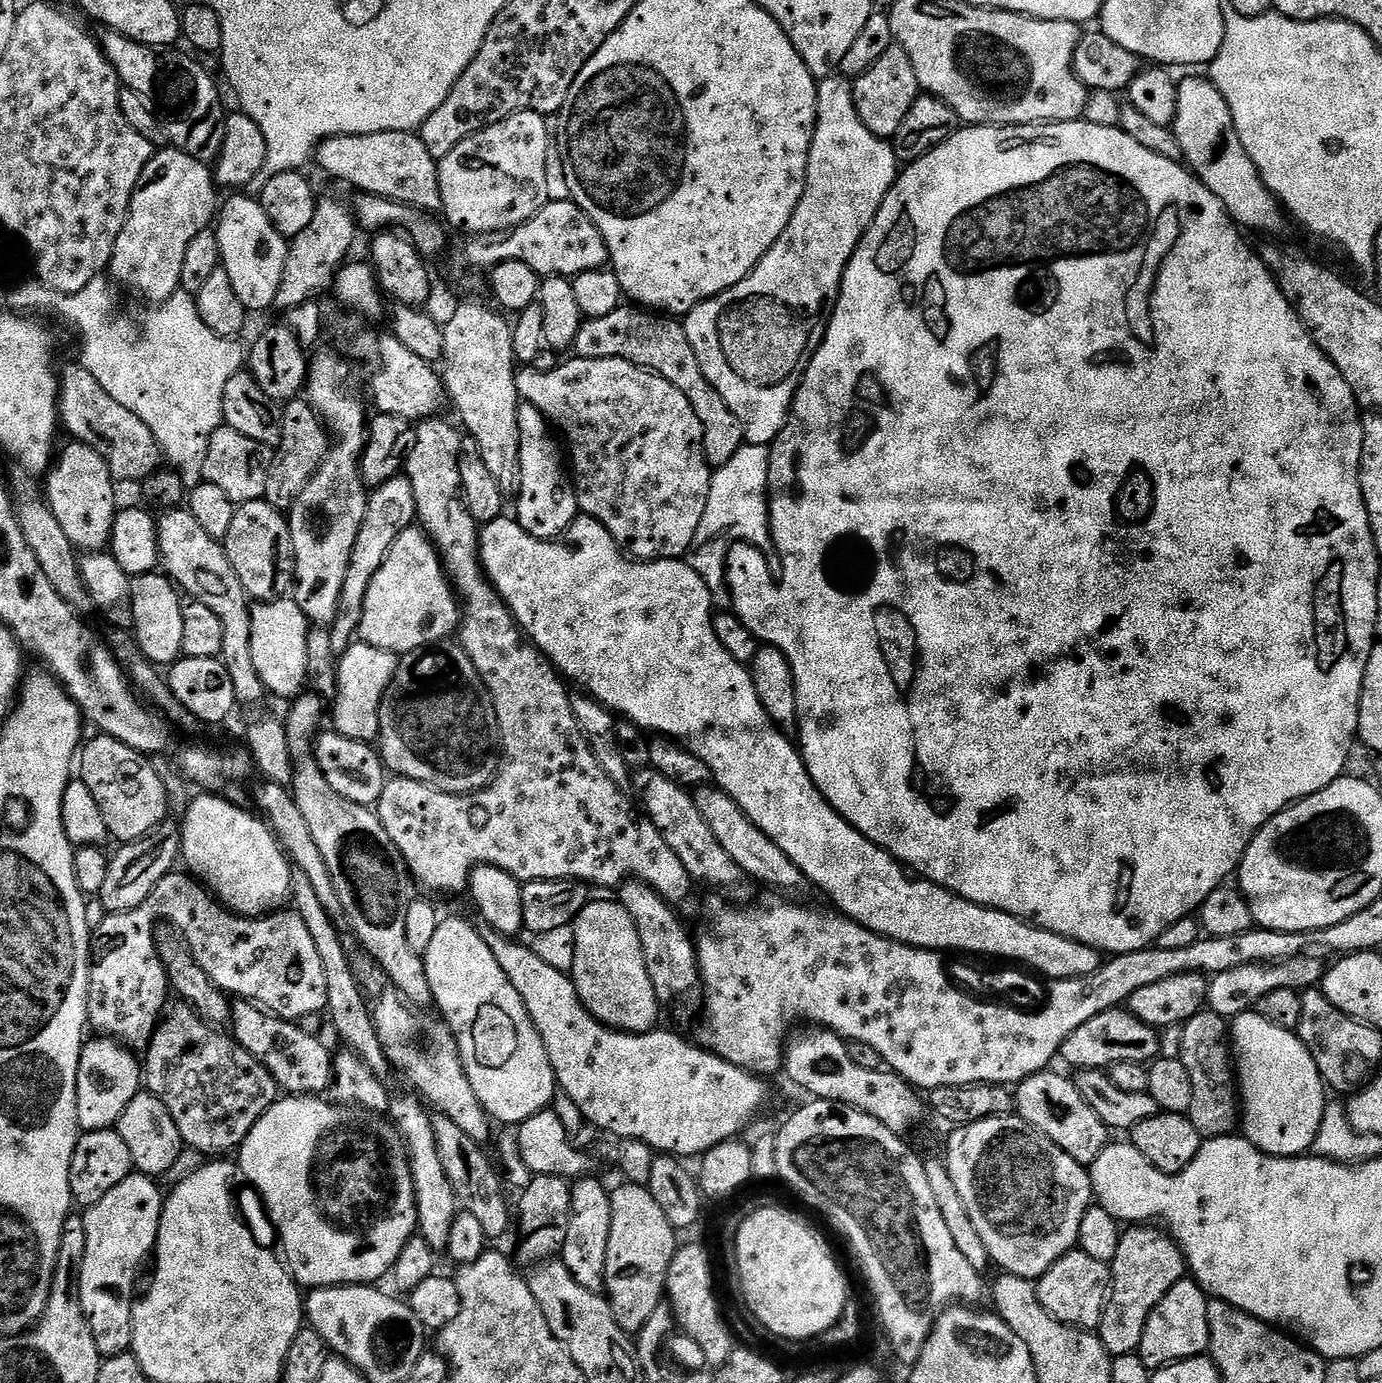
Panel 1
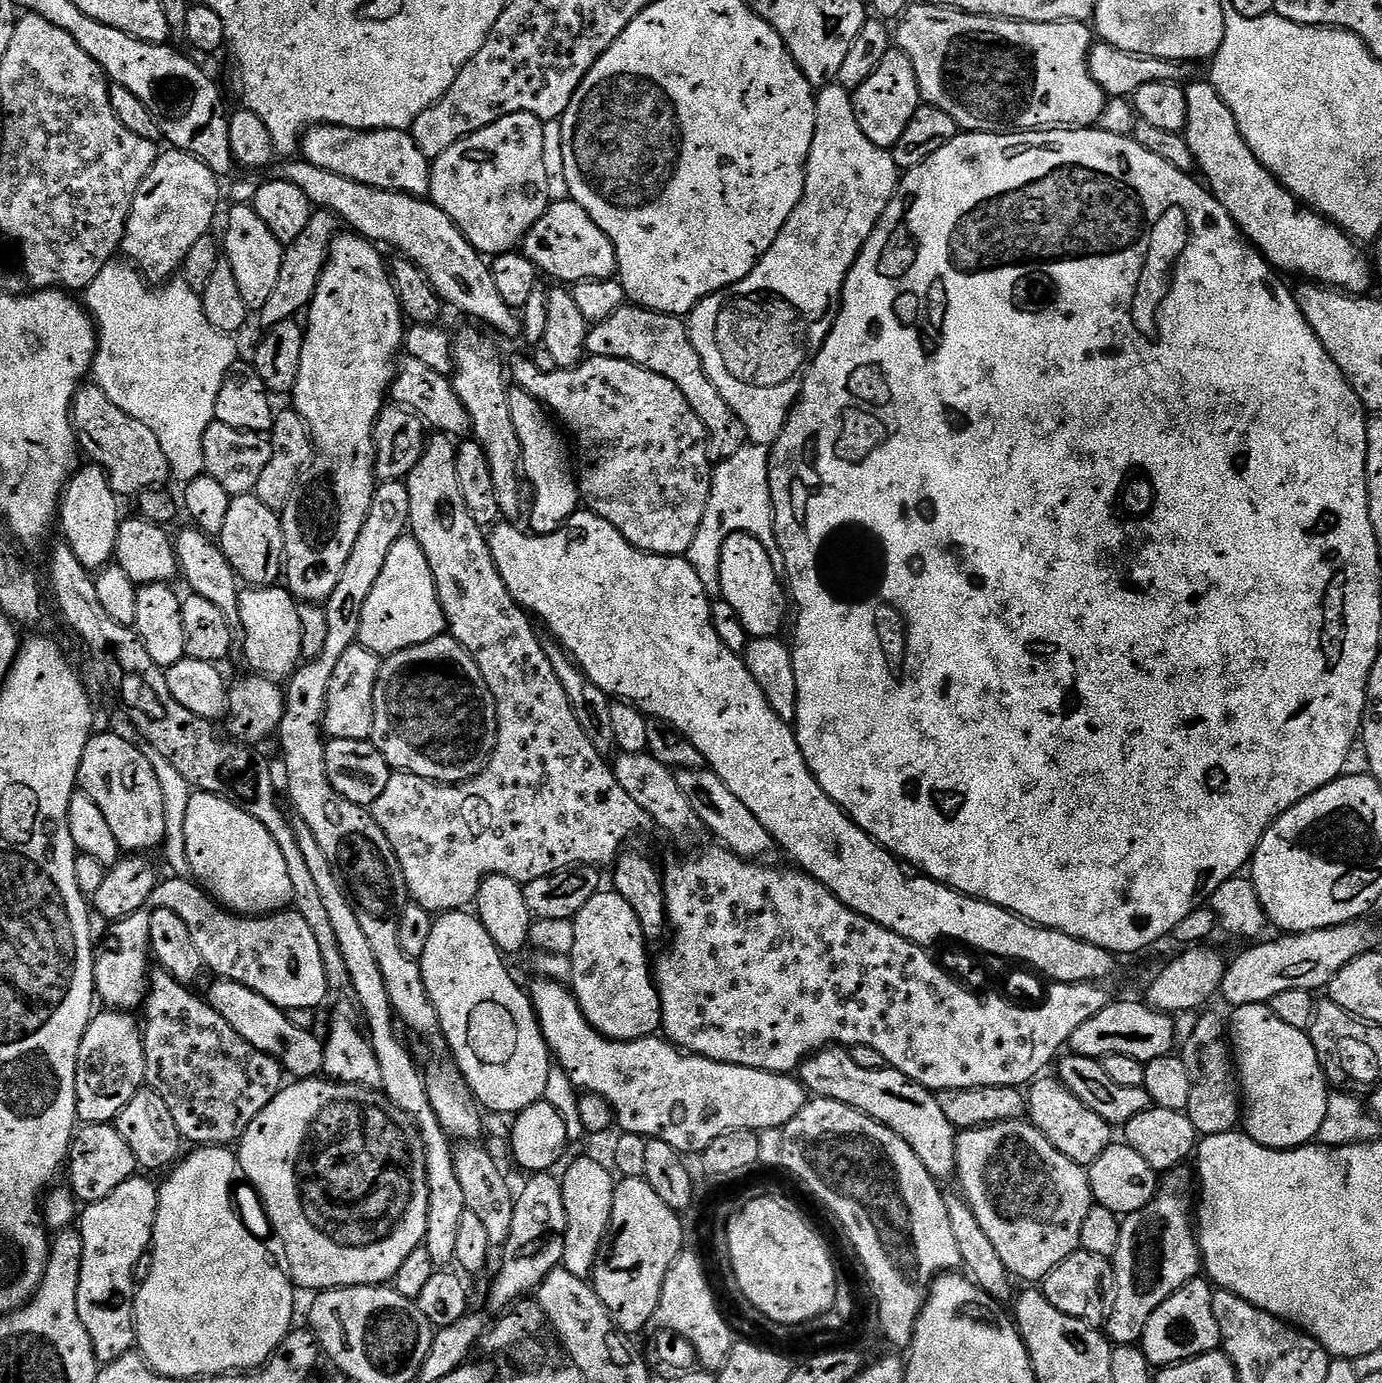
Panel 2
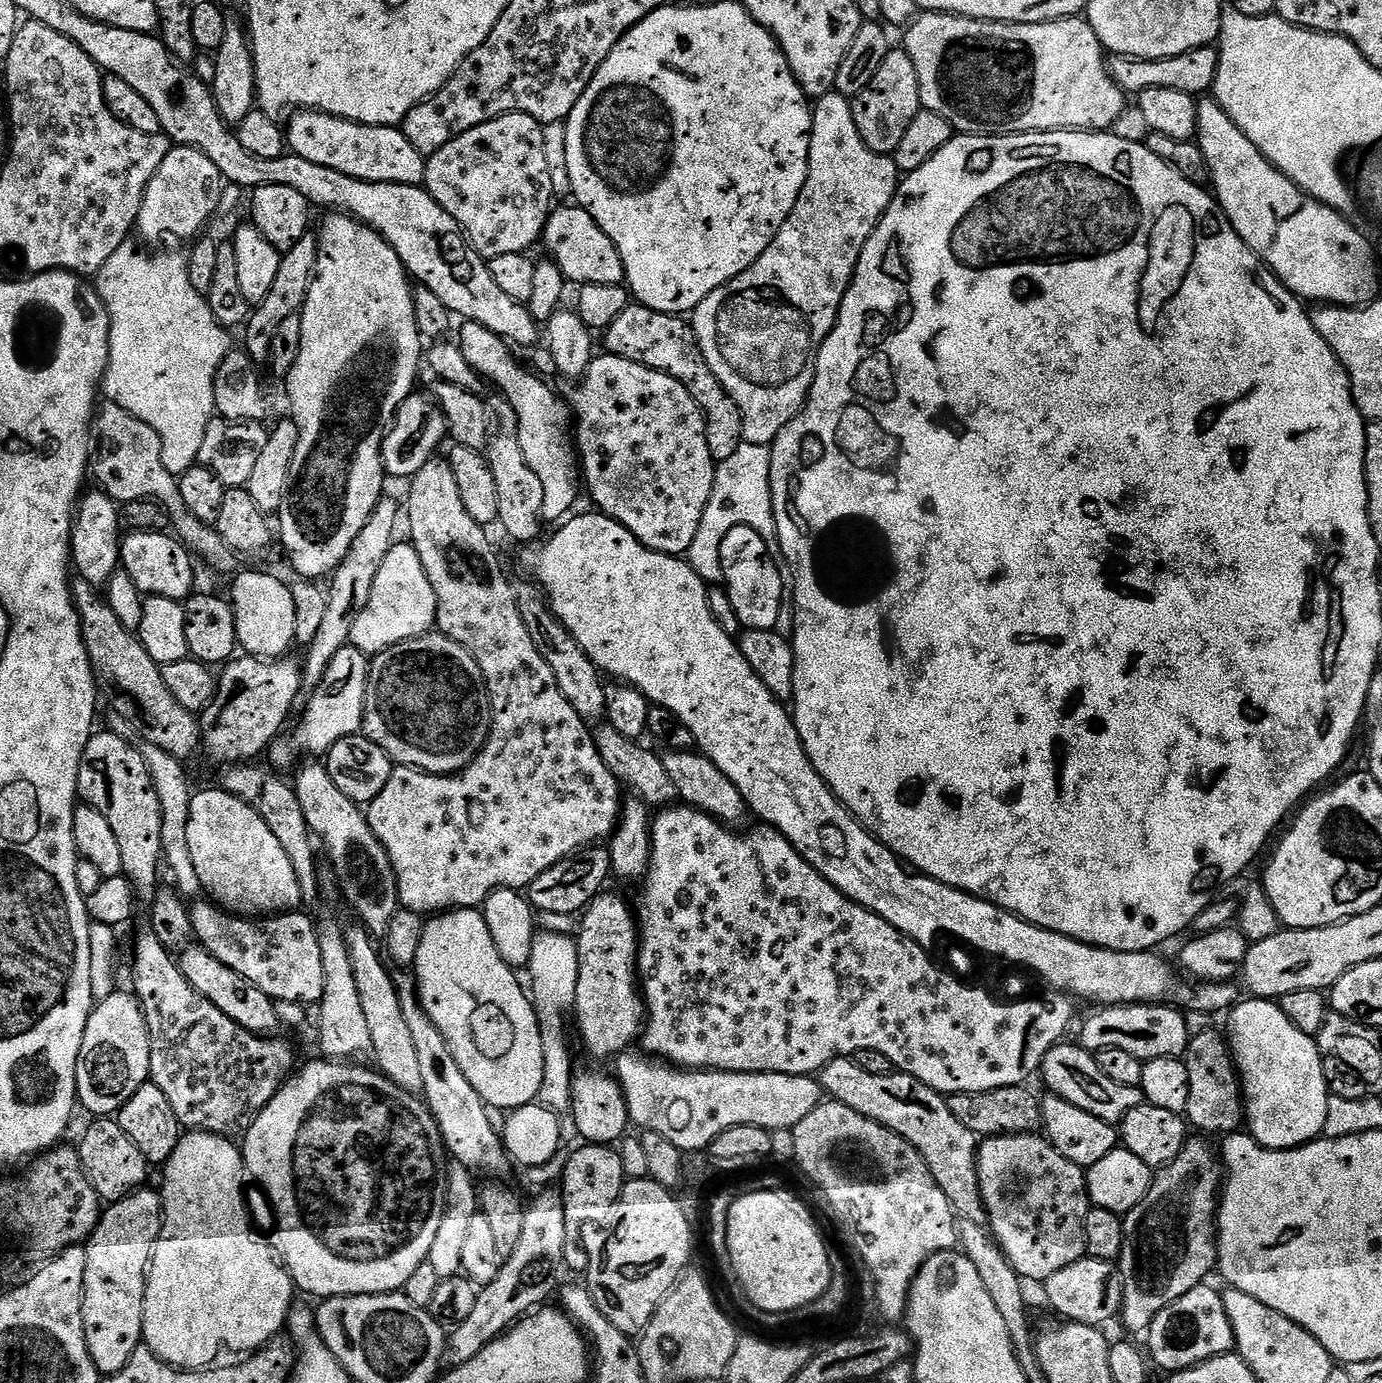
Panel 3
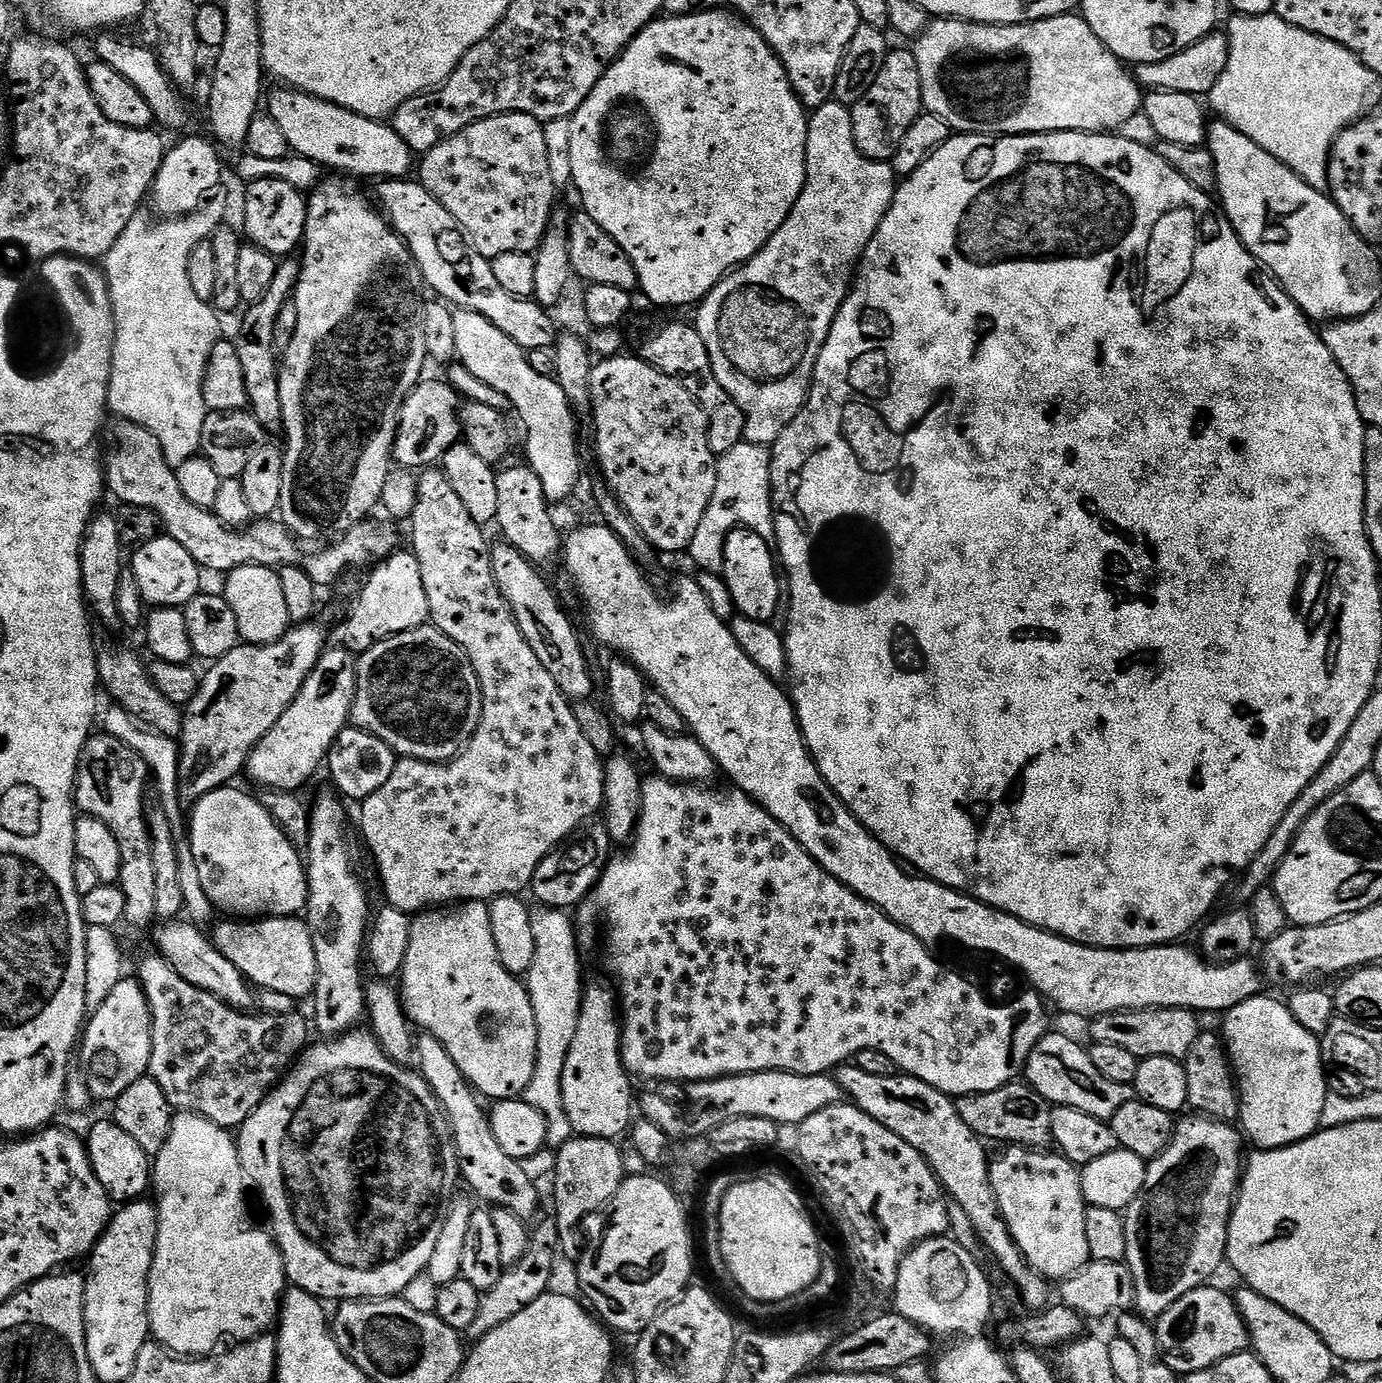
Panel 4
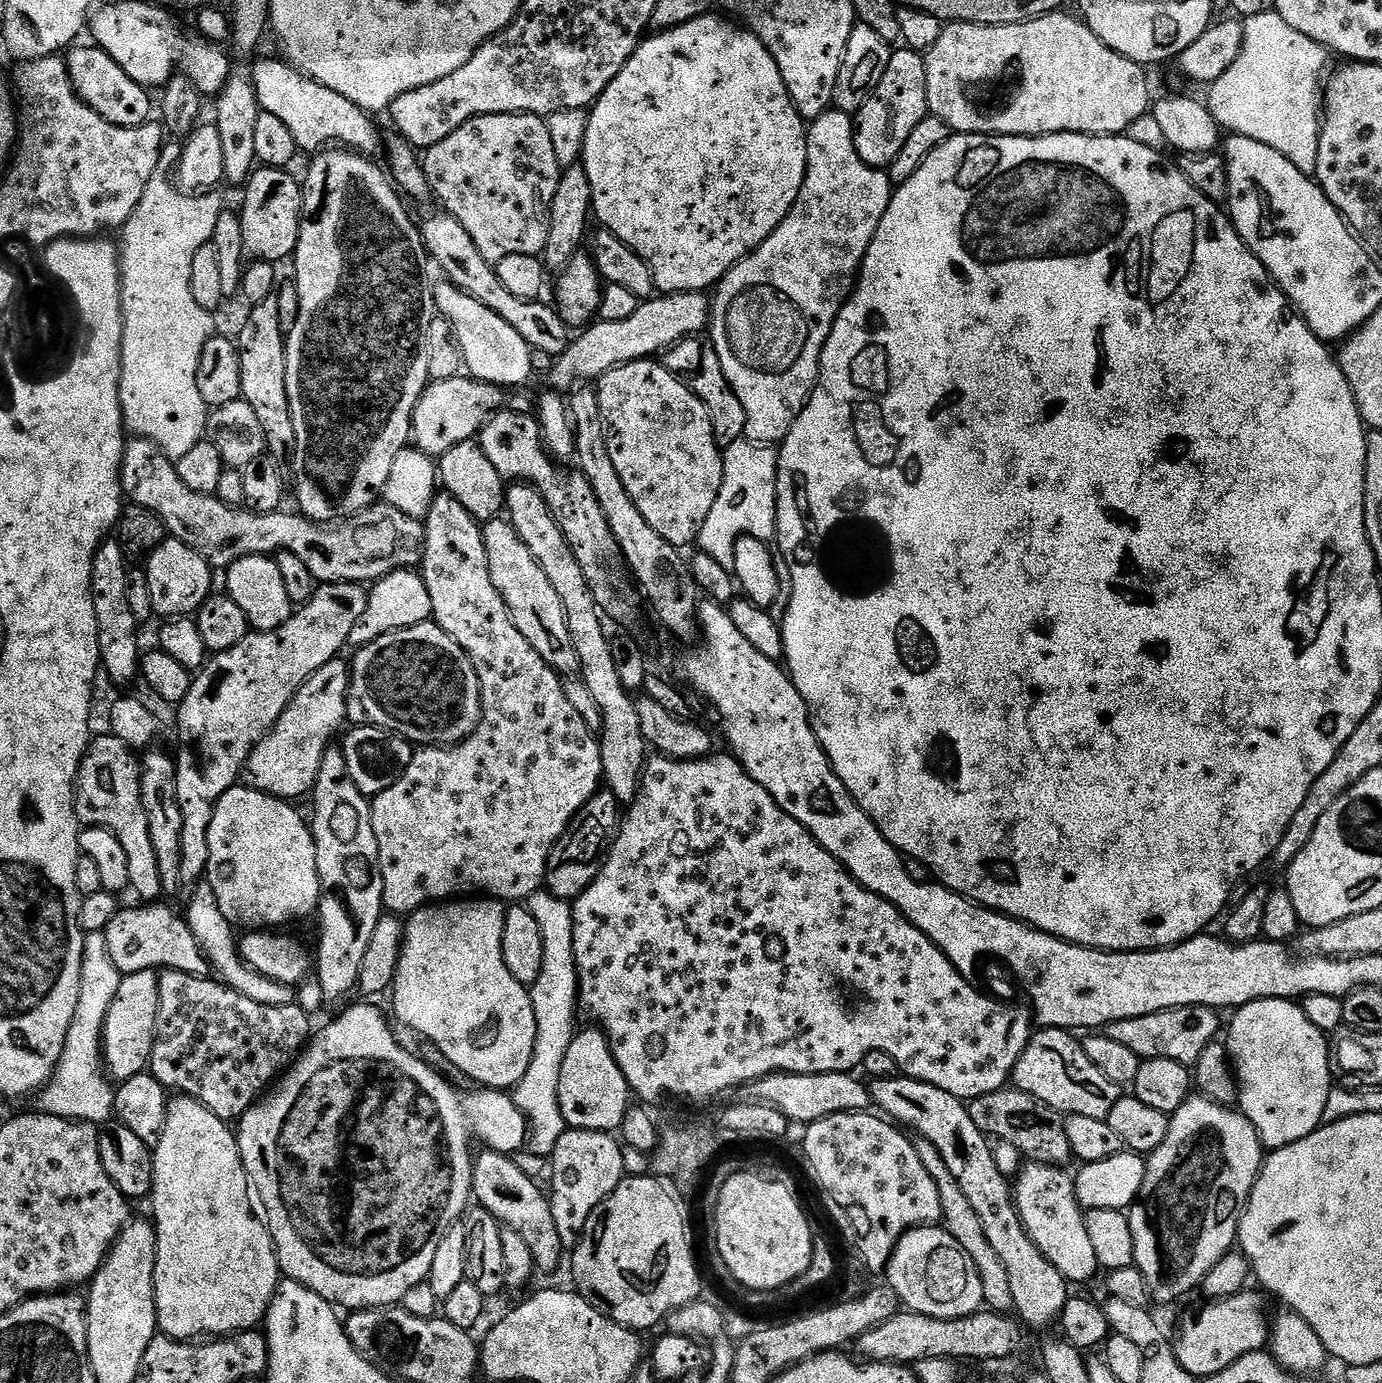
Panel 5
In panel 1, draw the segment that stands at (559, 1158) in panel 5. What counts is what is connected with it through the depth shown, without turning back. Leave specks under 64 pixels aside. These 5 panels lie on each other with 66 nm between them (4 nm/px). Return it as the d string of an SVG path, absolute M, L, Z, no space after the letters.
M580 1178L571 1185L572 1217L568 1223L568 1237L564 1243L562 1263L574 1279L586 1286L586 1290L603 1293L604 1271L606 1270L606 1246L610 1242L610 1226L612 1225L612 1197L609 1189L604 1189L600 1180Z

